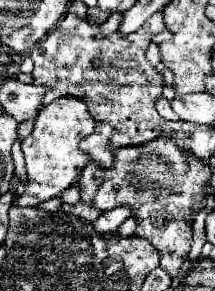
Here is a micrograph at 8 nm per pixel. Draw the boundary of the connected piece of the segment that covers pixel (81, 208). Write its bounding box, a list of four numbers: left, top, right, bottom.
[62,203,100,221]

